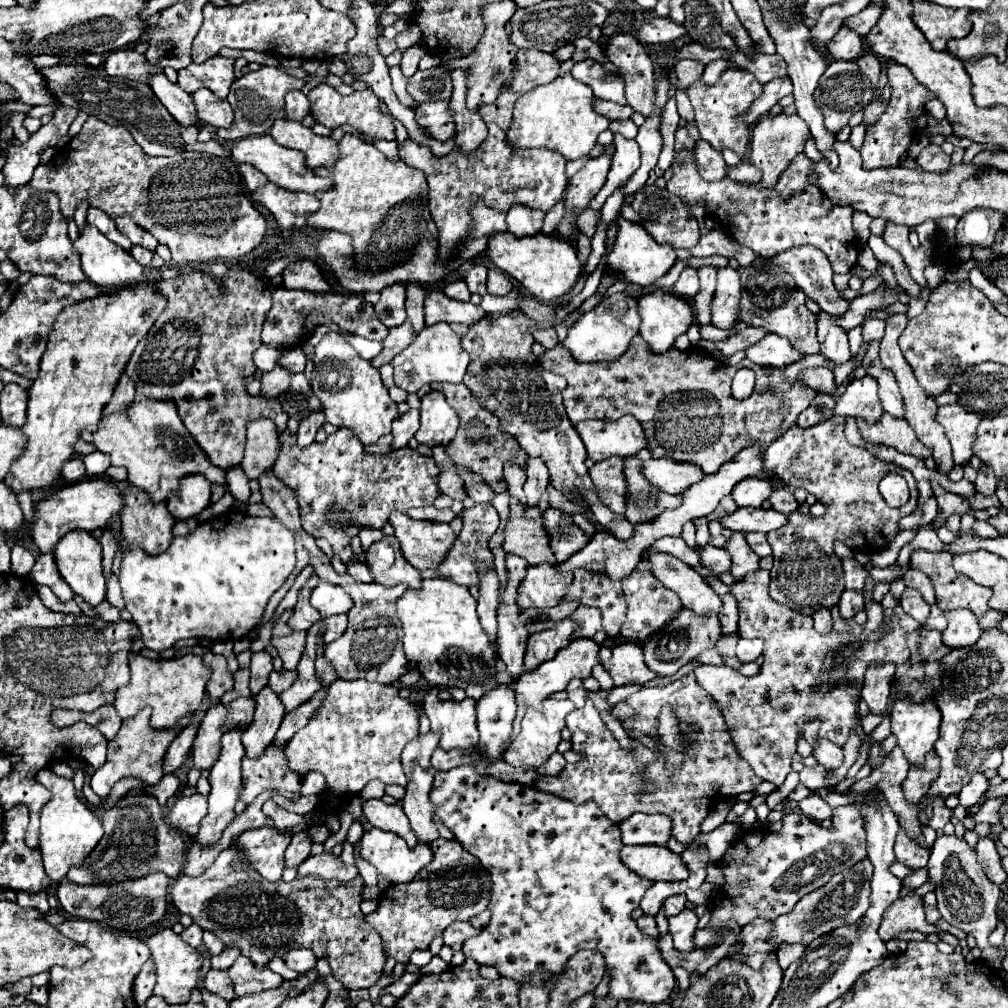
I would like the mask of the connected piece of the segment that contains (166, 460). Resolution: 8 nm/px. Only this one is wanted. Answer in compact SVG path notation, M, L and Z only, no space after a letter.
M136 394L126 410L102 416L96 432L80 432L84 442L96 446L96 450L110 454L112 466L124 466L128 470L128 482L144 490L152 502L164 502L168 492L178 488L178 480L186 474L204 474L214 484L224 484L226 472L212 466L200 452L200 446L188 436L176 404L172 400L154 400L144 394Z

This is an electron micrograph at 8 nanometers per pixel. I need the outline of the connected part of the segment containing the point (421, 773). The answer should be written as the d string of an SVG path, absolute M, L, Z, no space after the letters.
M414 764L412 776L406 784L406 794L402 798L402 808L410 820L412 830L424 842L432 842L436 838L454 838L454 834L436 816L436 808L430 802L432 780L432 772L422 770L418 764Z

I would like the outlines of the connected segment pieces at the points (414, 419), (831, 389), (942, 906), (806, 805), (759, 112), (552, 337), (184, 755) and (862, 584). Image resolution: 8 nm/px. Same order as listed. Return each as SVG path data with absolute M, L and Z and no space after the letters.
M410 410L408 414L400 416L392 424L392 436L394 436L394 448L402 448L408 444L408 440L418 432L420 428L420 412Z
M804 368L798 374L800 382L808 388L816 388L816 392L826 392L826 394L834 394L838 388L834 384L834 374L828 368Z
M938 836L932 846L930 860L928 860L928 872L936 884L936 890L934 890L936 898L938 898L936 906L942 914L942 918L948 924L974 936L978 942L978 948L982 950L982 960L986 964L990 964L992 968L1002 970L1000 952L998 952L998 948L990 946L990 942L988 942L988 936L992 934L992 930L998 924L998 902L1002 898L1002 892L1000 892L1000 886L992 884L984 876L974 850L966 844L966 840L960 840L956 836Z
M816 794L800 800L800 802L798 802L798 808L802 810L802 814L810 816L810 818L816 820L816 822L822 822L822 820L826 820L826 818L832 818L830 806L828 806L820 796L816 796Z
M780 76L780 78L774 78L770 80L766 86L764 86L764 92L762 96L752 104L752 110L748 110L742 120L748 122L748 124L754 124L760 116L768 114L770 108L784 96L792 94L792 80L788 76Z
M548 328L548 330L540 330L538 334L534 334L534 338L536 338L536 342L540 342L544 348L554 348L560 340L558 340L558 334L556 334L556 330L554 328Z
M196 712L192 724L186 730L182 730L176 736L176 740L170 744L170 748L166 752L166 758L164 758L164 774L172 774L176 770L180 770L188 762L190 748L192 748L192 742L194 742L194 736L196 736L200 720L202 720L202 714Z
M854 558L842 560L842 564L844 564L846 588L864 594L864 592L866 592L866 578L868 578L868 572L864 570L864 566L862 566L860 562L856 562Z

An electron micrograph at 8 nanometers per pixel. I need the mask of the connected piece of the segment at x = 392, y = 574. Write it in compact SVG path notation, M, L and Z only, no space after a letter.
M386 536L382 542L372 544L372 552L366 552L374 582L382 586L396 586L408 584L410 588L422 586L422 576L400 552L400 544L394 536Z

